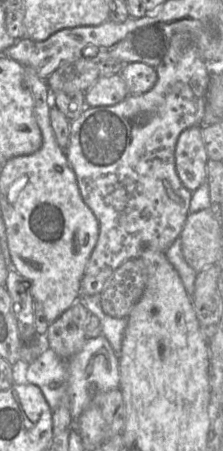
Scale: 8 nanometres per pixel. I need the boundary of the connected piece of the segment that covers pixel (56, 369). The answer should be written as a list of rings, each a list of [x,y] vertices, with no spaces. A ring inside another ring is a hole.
[[[100,336],[94,339],[87,339],[82,350],[67,360],[60,358],[51,348],[47,349],[36,360],[29,364],[26,371],[26,379],[28,383],[34,384],[41,389],[53,412],[59,407],[61,396],[67,394],[71,400],[71,415],[75,421],[75,428],[76,421],[83,411],[93,405],[99,405],[101,407],[103,395],[113,389],[119,388],[119,366],[119,357],[114,352],[108,340],[104,336]]]

